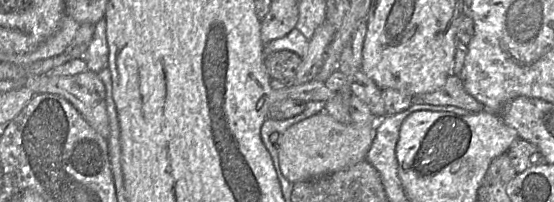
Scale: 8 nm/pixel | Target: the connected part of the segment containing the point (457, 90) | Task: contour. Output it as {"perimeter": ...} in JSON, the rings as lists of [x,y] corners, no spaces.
{"perimeter":[[[450,74],[438,90],[414,98],[415,103],[457,106],[472,112],[482,112],[484,105],[469,94],[459,75]]]}

